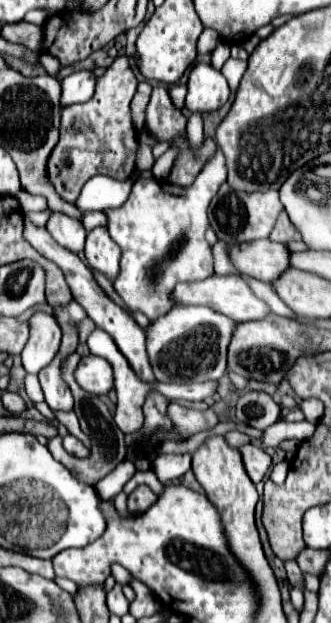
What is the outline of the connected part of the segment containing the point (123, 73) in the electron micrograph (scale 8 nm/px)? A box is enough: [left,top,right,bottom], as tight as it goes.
[48,56,138,202]

